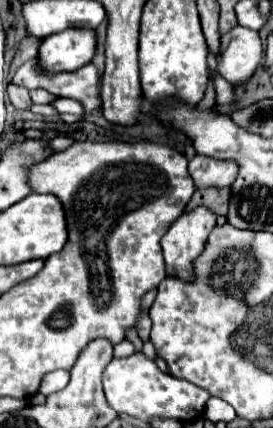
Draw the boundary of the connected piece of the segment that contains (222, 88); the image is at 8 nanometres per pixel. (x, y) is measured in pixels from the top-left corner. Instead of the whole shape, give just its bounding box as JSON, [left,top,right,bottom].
[214,76,236,106]

